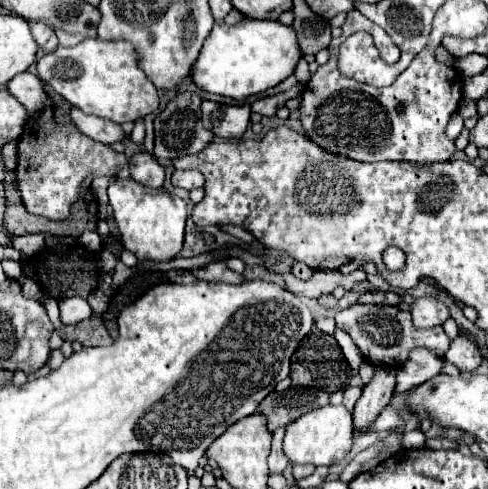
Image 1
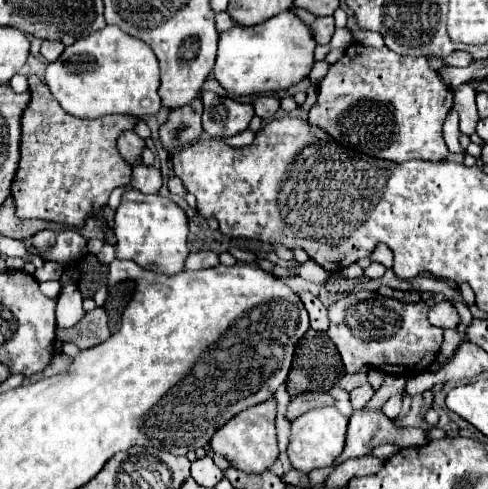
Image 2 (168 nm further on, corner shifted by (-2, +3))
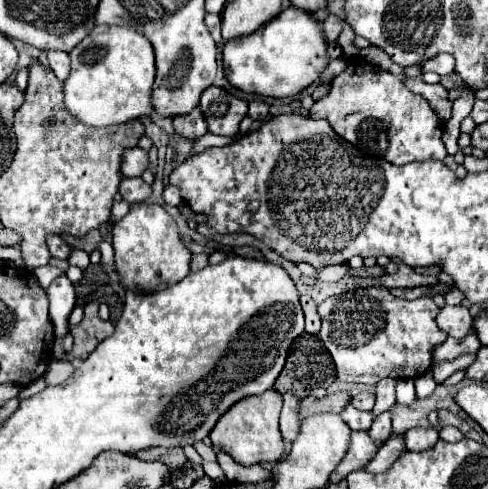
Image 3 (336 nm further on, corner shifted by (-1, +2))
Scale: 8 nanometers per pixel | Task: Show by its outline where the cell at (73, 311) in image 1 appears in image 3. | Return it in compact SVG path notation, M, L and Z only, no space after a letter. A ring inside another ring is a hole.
M59 276L51 282L47 288L47 298L49 298L49 316L55 326L55 346L53 346L53 356L63 358L63 346L61 340L69 332L67 330L67 318L75 306L75 288L67 276Z

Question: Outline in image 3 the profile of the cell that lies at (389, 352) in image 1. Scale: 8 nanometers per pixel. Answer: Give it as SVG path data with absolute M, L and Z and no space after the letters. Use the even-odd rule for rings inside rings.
M385 286L359 288L353 292L345 292L323 300L317 306L317 312L321 316L319 338L323 340L325 348L329 350L335 362L337 380L377 384L381 378L387 378L387 376L401 380L401 378L415 378L425 374L431 368L431 348L447 340L447 334L439 330L439 326L435 324L439 310L441 308L429 296L423 296L417 300L403 300L403 298L395 298Z

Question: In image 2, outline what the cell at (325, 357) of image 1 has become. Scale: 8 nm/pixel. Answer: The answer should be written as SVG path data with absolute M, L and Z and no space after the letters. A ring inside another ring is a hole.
M308 329L306 335L296 345L294 363L292 363L290 375L286 379L288 393L294 397L294 395L304 393L304 391L330 391L342 377L344 377L344 365L340 361L338 349L332 345L330 337L322 331Z

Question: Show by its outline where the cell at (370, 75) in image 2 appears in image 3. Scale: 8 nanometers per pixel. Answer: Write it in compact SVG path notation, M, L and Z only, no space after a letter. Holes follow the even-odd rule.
M363 60L349 62L349 66L331 82L329 94L311 106L309 116L313 120L327 120L341 138L365 154L391 164L409 164L429 158L443 160L447 156L441 140L443 122L431 110L429 102L407 90L401 76L393 76Z

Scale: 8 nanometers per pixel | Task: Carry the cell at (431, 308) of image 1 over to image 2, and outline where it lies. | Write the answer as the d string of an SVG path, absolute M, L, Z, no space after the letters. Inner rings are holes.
M444 299L444 301L440 301L440 303L436 303L436 305L430 307L428 321L432 325L436 325L436 327L442 327L442 329L448 329L448 327L456 329L456 325L460 323L460 317L458 317L454 305Z

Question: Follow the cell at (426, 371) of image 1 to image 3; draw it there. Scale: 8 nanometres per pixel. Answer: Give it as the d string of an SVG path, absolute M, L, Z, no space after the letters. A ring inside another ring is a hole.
M383 412L383 414L373 422L369 434L371 434L371 440L375 440L375 442L379 442L379 444L385 444L385 440L391 436L391 416L389 416L389 412Z

